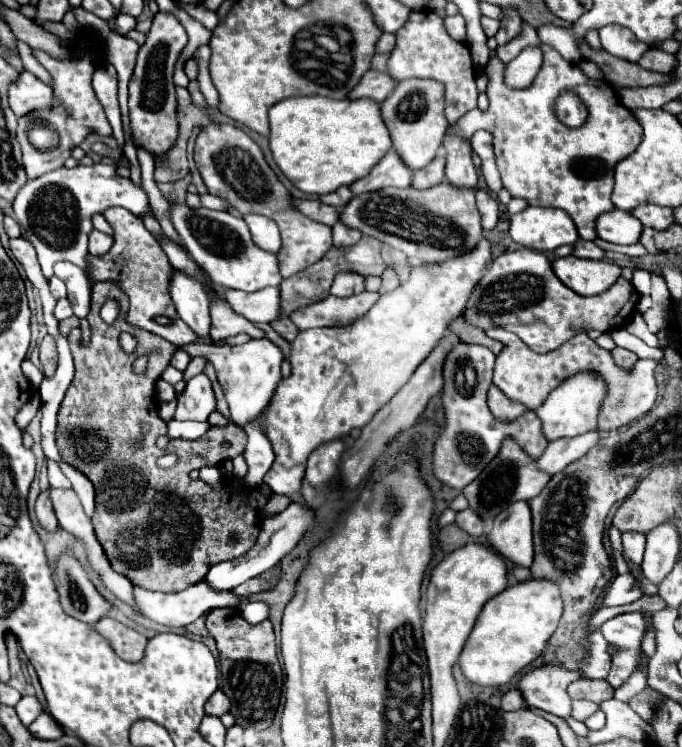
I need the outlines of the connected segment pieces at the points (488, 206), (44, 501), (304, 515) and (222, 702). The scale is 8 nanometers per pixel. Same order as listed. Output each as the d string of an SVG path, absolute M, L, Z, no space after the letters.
M477 190L477 208L481 212L481 226L485 230L493 230L499 220L499 204L485 190Z
M43 490L39 494L37 504L35 504L35 512L37 512L37 518L39 518L43 528L47 528L47 530L55 530L57 528L57 518L55 518L55 512L53 512L53 506L51 506L49 490Z
M293 502L287 510L271 516L271 518L265 518L263 524L261 524L261 532L259 532L259 540L257 544L243 556L235 558L235 560L227 560L227 562L219 562L215 564L209 574L205 576L205 582L211 584L213 588L217 590L233 590L237 588L239 584L243 584L245 580L253 578L253 576L259 576L267 570L271 570L275 564L279 564L279 560L289 554L297 542L301 540L301 536L307 532L307 528L311 526L313 522L313 516L315 516L315 510L313 508L305 508L303 504L299 502Z
M217 690L209 700L207 700L207 706L205 706L205 712L211 714L211 716L223 716L231 706L231 700L227 698L227 694L223 694L223 690Z

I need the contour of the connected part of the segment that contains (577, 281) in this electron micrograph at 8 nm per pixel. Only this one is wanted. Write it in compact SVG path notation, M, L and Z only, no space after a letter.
M577 256L555 258L553 272L581 296L595 296L611 288L621 276L621 266L607 260L579 260Z

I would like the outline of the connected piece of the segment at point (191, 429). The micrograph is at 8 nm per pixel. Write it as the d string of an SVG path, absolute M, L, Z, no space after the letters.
M175 422L167 424L169 438L183 438L183 440L197 440L209 428L207 422Z

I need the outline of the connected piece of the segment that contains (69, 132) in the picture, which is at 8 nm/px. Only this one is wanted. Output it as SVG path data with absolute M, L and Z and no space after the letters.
M89 38L80 39L78 41L78 48L73 48L71 51L71 58L67 60L53 60L49 54L41 52L41 50L33 50L35 58L49 70L49 74L53 76L53 82L55 82L55 108L51 112L47 110L35 110L23 118L19 118L19 126L17 126L17 138L19 138L19 144L21 144L21 150L23 150L23 166L25 166L25 172L27 172L27 178L39 178L41 174L47 174L51 170L57 170L63 166L65 158L71 154L71 150L75 146L81 144L81 140L89 134L89 132L97 132L97 134L111 134L111 126L105 118L105 112L103 112L103 106L99 104L93 88L91 88L91 76L93 76L93 70L95 70L95 62L99 60L93 60L85 54L85 50L95 50L93 46L93 40Z

